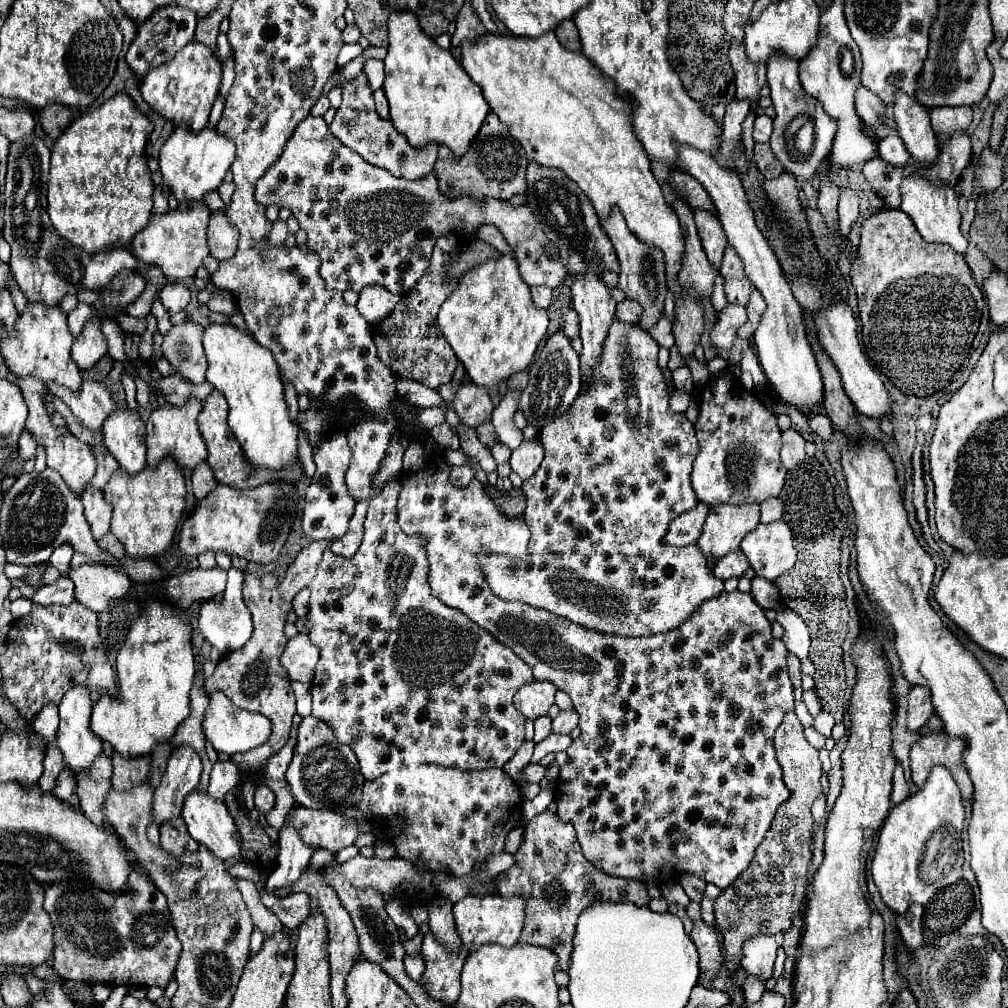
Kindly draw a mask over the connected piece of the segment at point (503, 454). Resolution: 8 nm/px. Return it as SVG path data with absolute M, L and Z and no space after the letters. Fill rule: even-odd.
M495 441L491 447L489 447L491 455L495 457L497 463L503 463L503 461L509 461L509 455L511 455L511 449L505 447L501 441Z

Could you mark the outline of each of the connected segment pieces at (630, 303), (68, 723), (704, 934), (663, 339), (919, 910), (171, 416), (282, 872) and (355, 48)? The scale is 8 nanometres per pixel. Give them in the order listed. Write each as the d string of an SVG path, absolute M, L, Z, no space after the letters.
M625 299L625 301L617 303L617 317L621 321L635 323L635 319L639 319L639 305L633 299Z
M73 687L65 693L65 697L59 703L59 731L57 731L57 747L63 751L65 765L73 769L73 773L83 773L89 769L93 759L101 753L101 741L95 739L89 721L91 721L91 697L87 687Z
M699 919L693 923L693 931L689 937L693 939L693 943L697 945L699 955L701 955L701 975L699 975L697 985L701 985L705 989L713 989L711 983L719 975L719 971L725 963L717 931L713 925L707 925L705 921Z
M663 313L663 319L659 319L659 323L655 323L655 327L651 327L649 335L661 345L661 347L673 347L673 333L671 333L671 321L669 317Z
M913 903L907 913L897 915L895 923L897 929L909 949L919 949L923 945L923 927L921 927L921 917L923 917L923 905Z
M189 399L183 407L163 405L151 413L151 417L147 421L147 463L151 467L155 467L155 463L159 463L167 455L171 455L181 467L189 467L189 469L193 469L197 463L205 461L207 447L197 429L199 411L201 411L201 401Z
M289 823L283 825L279 831L279 857L277 857L277 869L269 875L265 887L269 893L273 893L279 887L289 887L293 881L299 879L301 871L309 865L313 853L317 849L307 847L301 843L299 835L295 833L295 827Z
M349 43L349 45L345 45L343 49L341 49L341 53L339 53L339 65L343 65L345 63L345 57L359 57L363 53L363 49L361 49L361 45L359 43Z

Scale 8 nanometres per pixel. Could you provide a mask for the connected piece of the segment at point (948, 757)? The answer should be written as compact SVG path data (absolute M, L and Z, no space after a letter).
M933 731L923 735L913 747L911 747L911 779L917 787L923 787L929 771L933 765L943 765L951 771L955 783L961 789L963 799L973 797L973 783L969 779L969 773L961 761L961 751L965 747L965 741L959 737L951 737L945 731Z

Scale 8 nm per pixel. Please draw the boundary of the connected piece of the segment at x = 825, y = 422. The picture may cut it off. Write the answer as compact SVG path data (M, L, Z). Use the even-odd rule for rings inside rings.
M807 413L807 421L809 421L809 427L811 427L813 433L817 433L823 439L829 439L829 435L831 435L831 419L823 417L821 413L817 413L817 415Z

